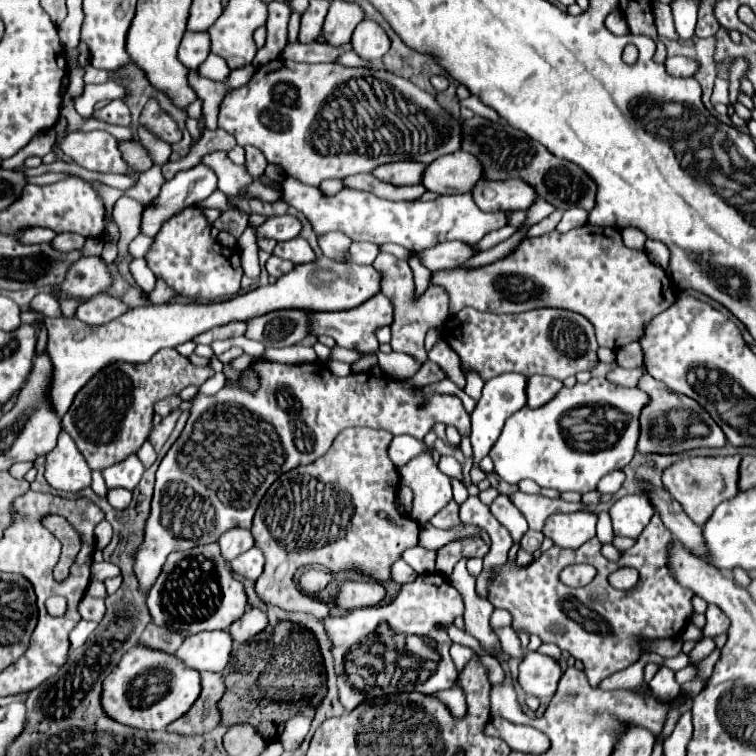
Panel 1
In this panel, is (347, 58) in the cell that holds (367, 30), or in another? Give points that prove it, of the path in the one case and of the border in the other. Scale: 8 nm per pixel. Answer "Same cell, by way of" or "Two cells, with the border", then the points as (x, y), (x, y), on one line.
Two cells, with the border (353, 52), (356, 52), (362, 59), (365, 59), (366, 61), (369, 61), (370, 63), (373, 63), (377, 66)

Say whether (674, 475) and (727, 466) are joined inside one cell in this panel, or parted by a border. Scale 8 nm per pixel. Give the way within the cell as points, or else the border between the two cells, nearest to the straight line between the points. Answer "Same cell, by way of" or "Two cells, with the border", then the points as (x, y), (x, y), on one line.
Same cell, by way of (699, 470)

